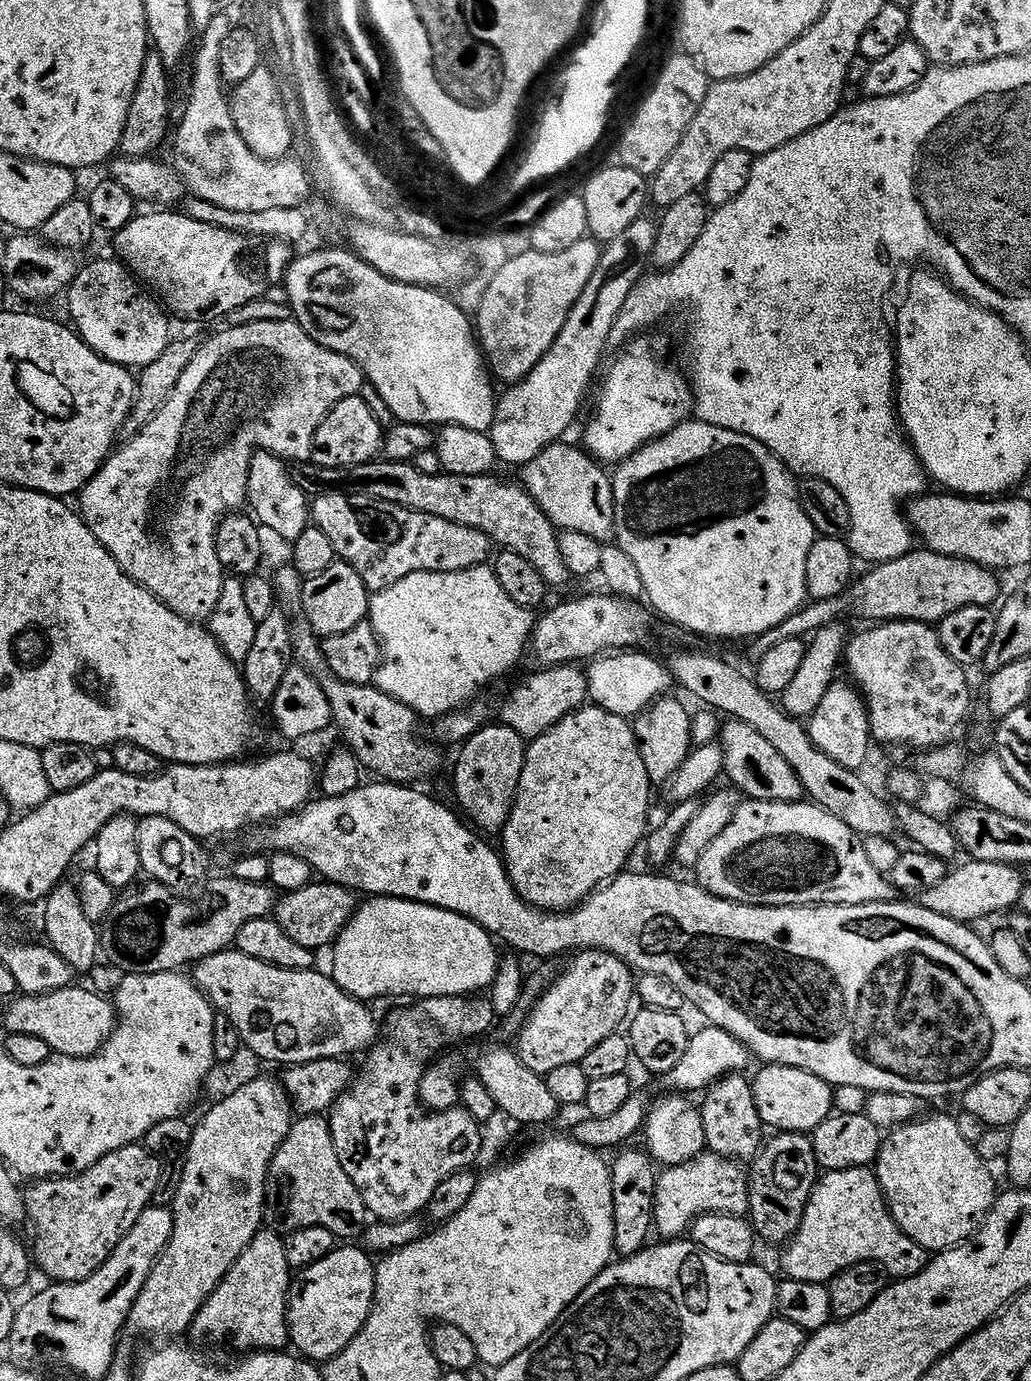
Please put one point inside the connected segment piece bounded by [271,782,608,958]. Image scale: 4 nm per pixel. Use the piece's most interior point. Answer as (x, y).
(379, 840)

